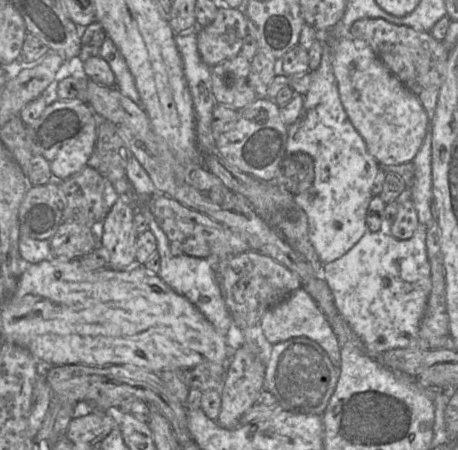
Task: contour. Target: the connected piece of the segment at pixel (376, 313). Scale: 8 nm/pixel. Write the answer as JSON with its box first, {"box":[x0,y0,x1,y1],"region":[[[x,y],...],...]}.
{"box":[321,223,431,356],"region":[[[419,223],[413,236],[406,240],[393,237],[388,229],[367,231],[362,238],[342,257],[323,264],[321,276],[327,282],[339,314],[363,342],[371,356],[398,348],[430,349],[419,337],[419,328],[431,291],[431,269],[427,257],[427,226]]]}

